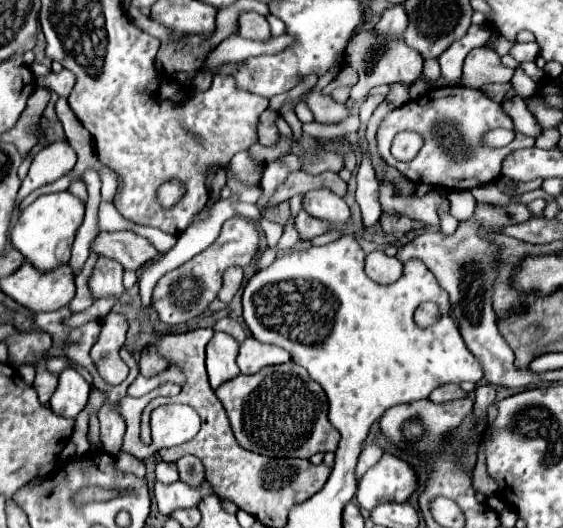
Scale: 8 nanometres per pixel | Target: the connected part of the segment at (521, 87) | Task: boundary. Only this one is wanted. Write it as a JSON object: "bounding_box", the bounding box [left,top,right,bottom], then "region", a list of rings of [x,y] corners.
{"bounding_box":[512,69,536,97],"region":[[[516,69],[514,77],[512,77],[512,87],[520,97],[528,97],[528,95],[532,95],[532,89],[536,89],[536,83],[522,69]]]}

